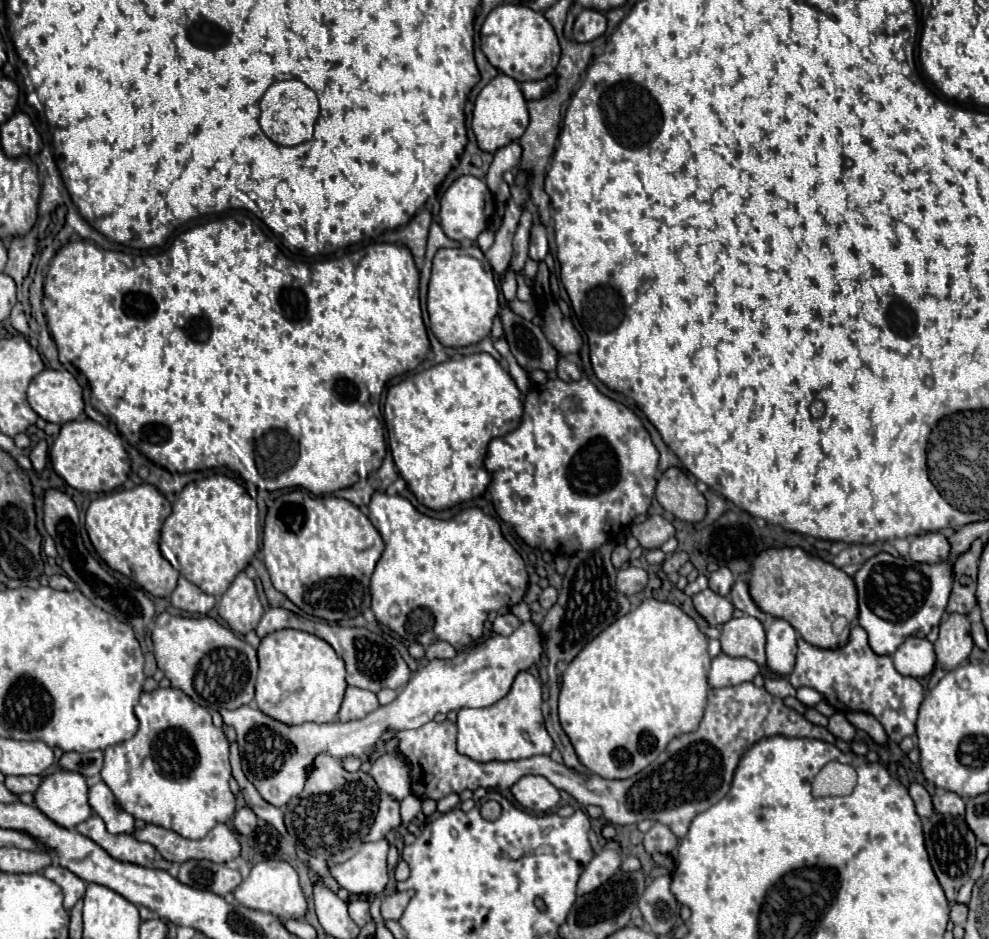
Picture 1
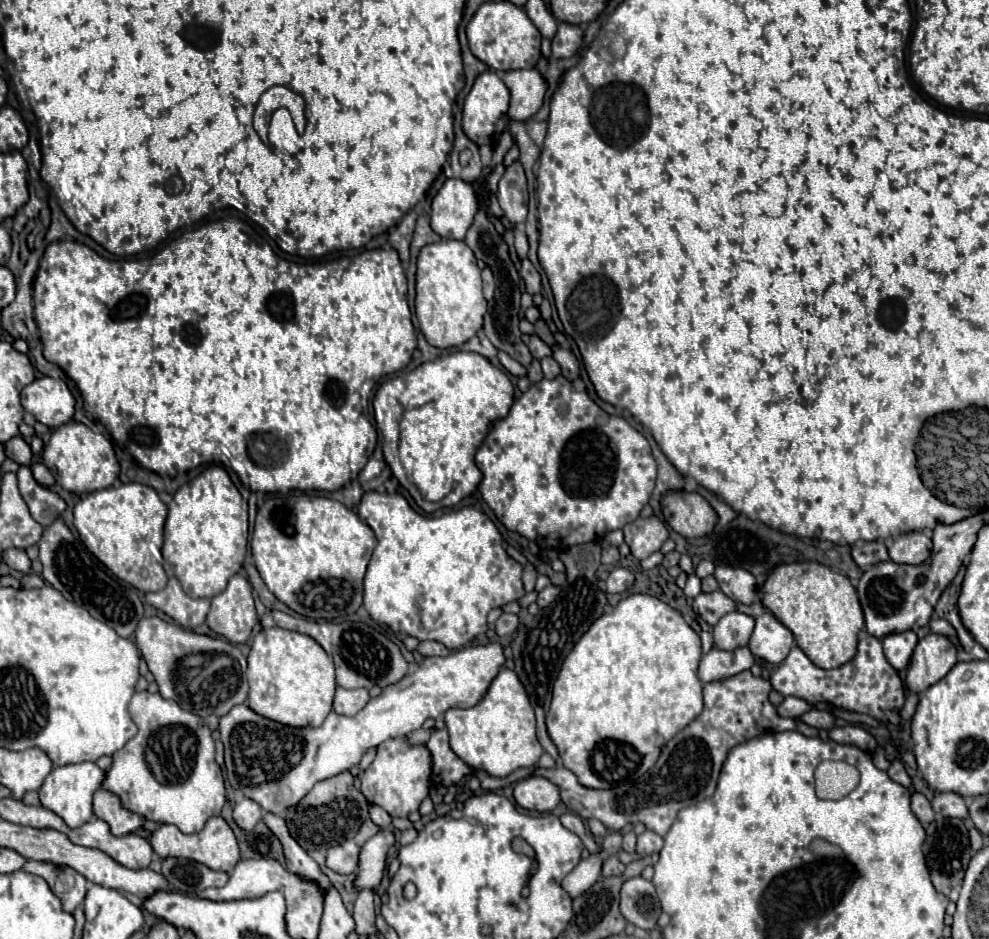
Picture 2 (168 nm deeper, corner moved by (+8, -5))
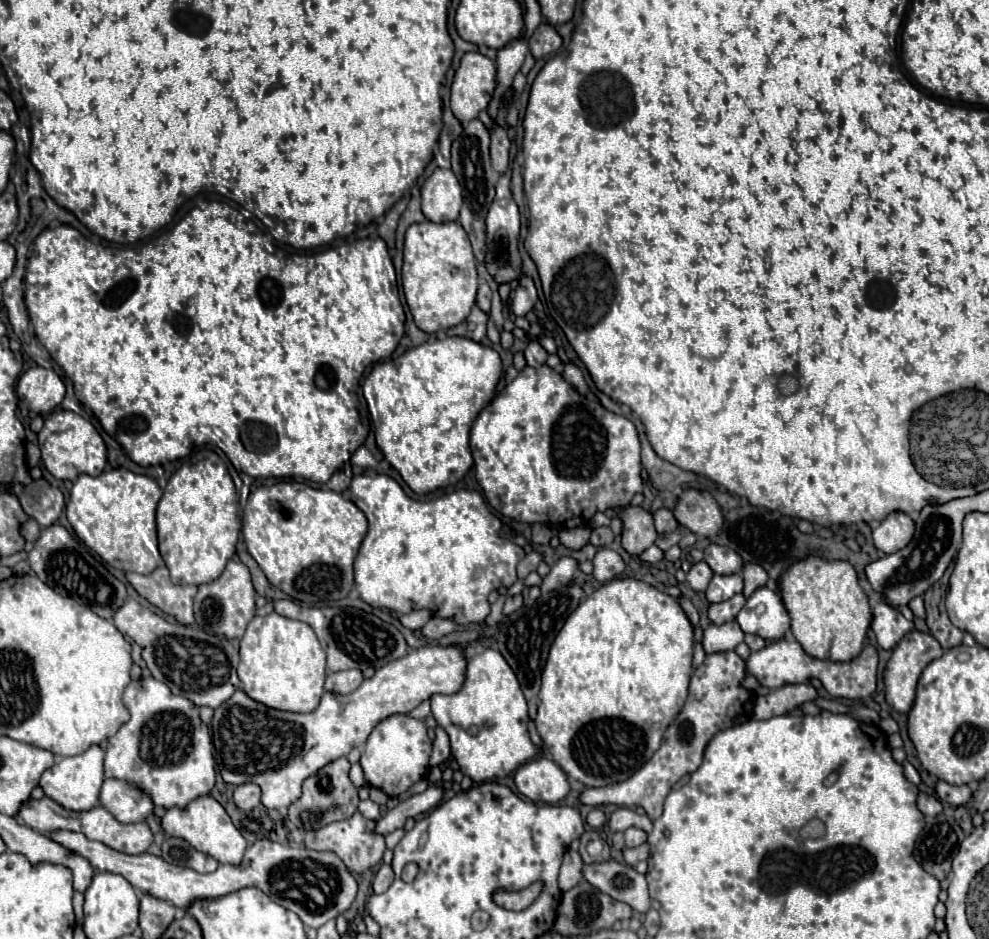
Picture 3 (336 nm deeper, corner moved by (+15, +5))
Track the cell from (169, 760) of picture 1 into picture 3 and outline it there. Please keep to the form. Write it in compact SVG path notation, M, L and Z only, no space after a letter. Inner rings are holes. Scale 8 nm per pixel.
M153 677L131 681L123 693L123 705L131 713L131 719L121 725L113 737L109 737L105 753L105 775L137 783L155 805L165 809L185 807L189 799L197 799L197 795L209 795L215 785L213 743L207 725L199 719L199 707L181 695L173 695L165 683Z

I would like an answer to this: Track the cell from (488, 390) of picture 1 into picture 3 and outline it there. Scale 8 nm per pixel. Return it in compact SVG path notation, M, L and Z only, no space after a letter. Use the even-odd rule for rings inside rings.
M441 337L405 351L401 357L383 361L371 369L363 381L363 395L369 405L375 439L385 459L401 473L415 493L429 493L463 479L471 469L469 431L479 411L493 399L501 377L499 353L467 337Z

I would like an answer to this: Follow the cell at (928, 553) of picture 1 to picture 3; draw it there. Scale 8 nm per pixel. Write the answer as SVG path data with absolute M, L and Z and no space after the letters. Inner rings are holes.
M895 511L873 527L873 543L881 553L895 553L903 549L913 537L915 525L907 513Z

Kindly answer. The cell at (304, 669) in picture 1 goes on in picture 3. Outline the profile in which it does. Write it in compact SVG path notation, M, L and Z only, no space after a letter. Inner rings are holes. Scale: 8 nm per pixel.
M279 613L265 617L255 615L241 639L241 663L237 667L241 689L255 701L267 707L295 713L309 713L317 707L323 695L323 683L327 675L325 651L319 645L315 631L295 619L287 619Z

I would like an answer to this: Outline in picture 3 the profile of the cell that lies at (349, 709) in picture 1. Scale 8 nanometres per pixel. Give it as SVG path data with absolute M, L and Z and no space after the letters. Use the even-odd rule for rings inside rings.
M359 669L329 673L327 679L325 679L325 689L337 691L337 693L349 693L349 691L355 691L361 685L361 679L363 679L363 675L361 675Z

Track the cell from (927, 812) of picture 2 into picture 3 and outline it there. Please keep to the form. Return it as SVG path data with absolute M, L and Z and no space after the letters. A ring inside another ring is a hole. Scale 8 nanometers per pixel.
M921 791L921 793L919 793L917 807L919 807L919 809L921 809L921 813L923 813L923 815L927 815L927 817L935 817L935 815L939 815L939 813L943 811L941 801L939 801L937 797L933 797L933 795L929 795L929 793L925 793L925 791Z

